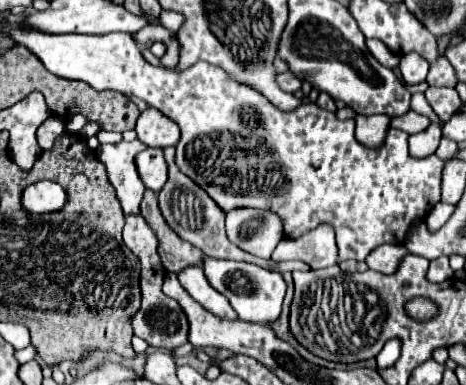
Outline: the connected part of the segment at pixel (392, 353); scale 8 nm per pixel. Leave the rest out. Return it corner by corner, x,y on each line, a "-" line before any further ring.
391,339
387,341
387,345
383,347
383,351
377,355
377,367
379,369
387,369
391,365
395,365
395,361
399,359
399,339

